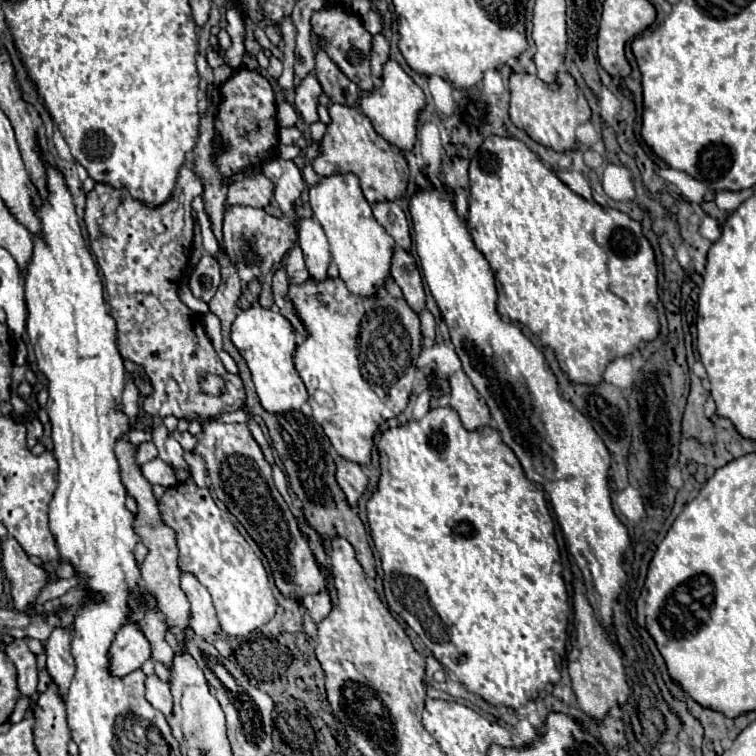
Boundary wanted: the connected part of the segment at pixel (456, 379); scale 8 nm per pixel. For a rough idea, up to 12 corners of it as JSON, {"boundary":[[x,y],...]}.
{"boundary":[[464,372],[450,376],[450,406],[466,430],[492,420]]}

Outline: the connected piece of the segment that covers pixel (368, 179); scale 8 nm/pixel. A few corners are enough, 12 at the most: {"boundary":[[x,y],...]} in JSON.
{"boundary":[[330,104],[318,176],[352,172],[370,204],[406,192],[402,154],[368,116]]}

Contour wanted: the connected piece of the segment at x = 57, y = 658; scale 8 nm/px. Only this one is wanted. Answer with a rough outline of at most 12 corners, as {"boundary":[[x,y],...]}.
{"boundary":[[56,628],[44,644],[48,674],[62,698],[76,670],[70,632]]}

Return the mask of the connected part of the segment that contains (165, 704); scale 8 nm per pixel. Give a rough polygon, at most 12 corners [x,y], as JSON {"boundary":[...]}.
{"boundary":[[156,674],[146,678],[146,700],[172,714],[170,686]]}

